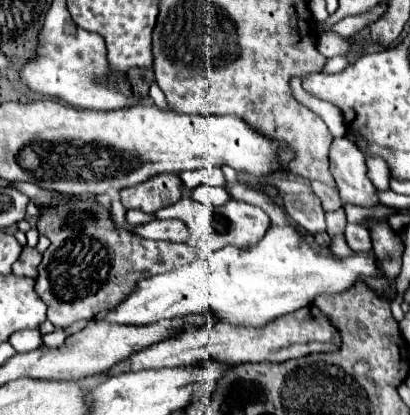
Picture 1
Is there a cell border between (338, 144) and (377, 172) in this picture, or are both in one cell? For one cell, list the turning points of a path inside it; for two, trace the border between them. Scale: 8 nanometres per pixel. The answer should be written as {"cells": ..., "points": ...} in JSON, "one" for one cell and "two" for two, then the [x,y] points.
{"cells":"two","points":[[364,152],[368,167],[367,176],[380,192]]}

